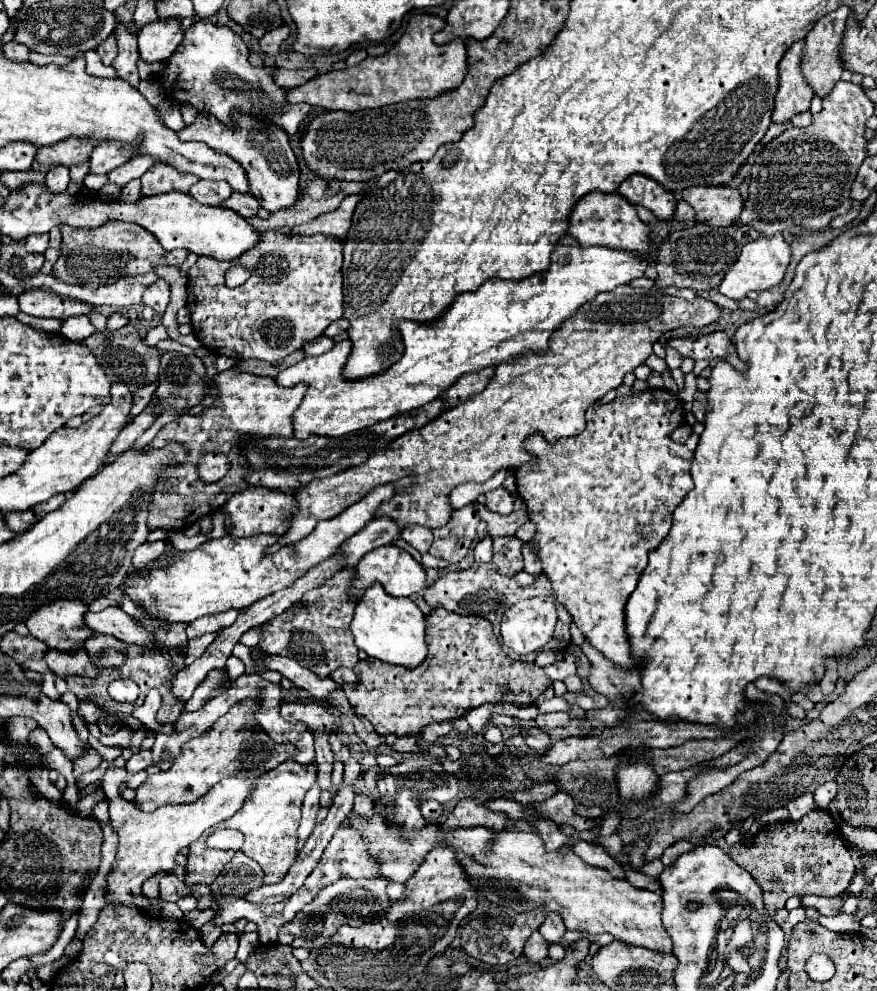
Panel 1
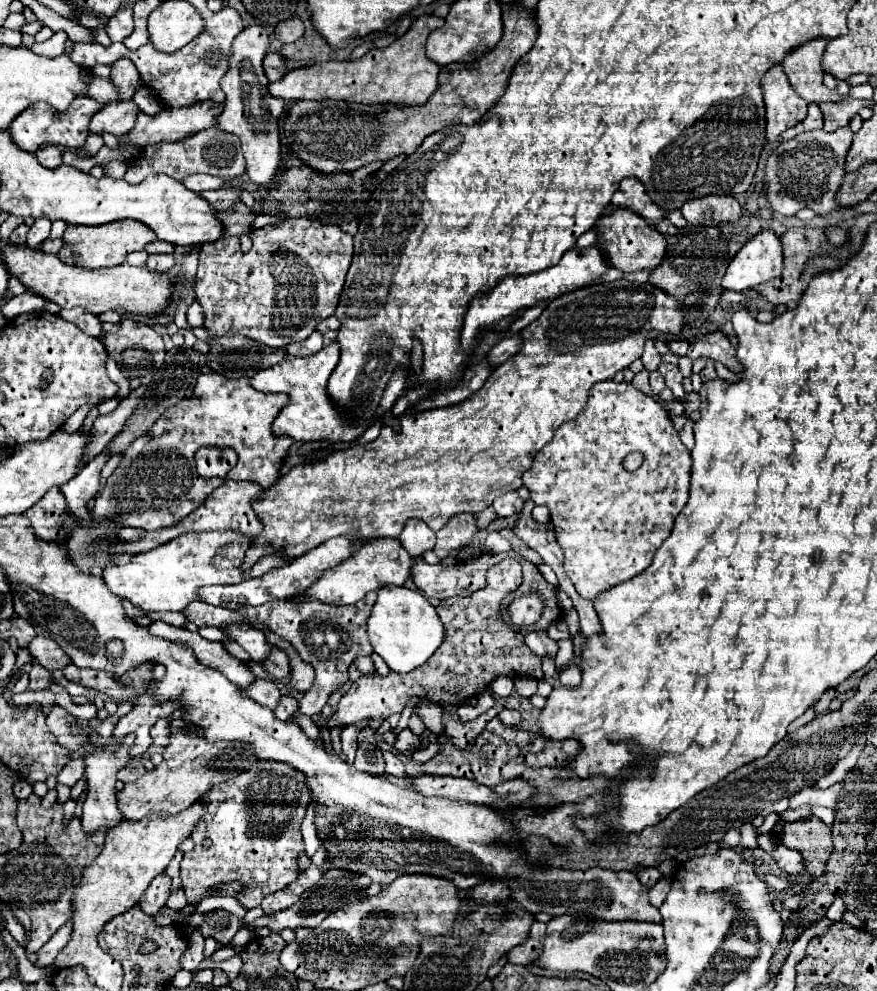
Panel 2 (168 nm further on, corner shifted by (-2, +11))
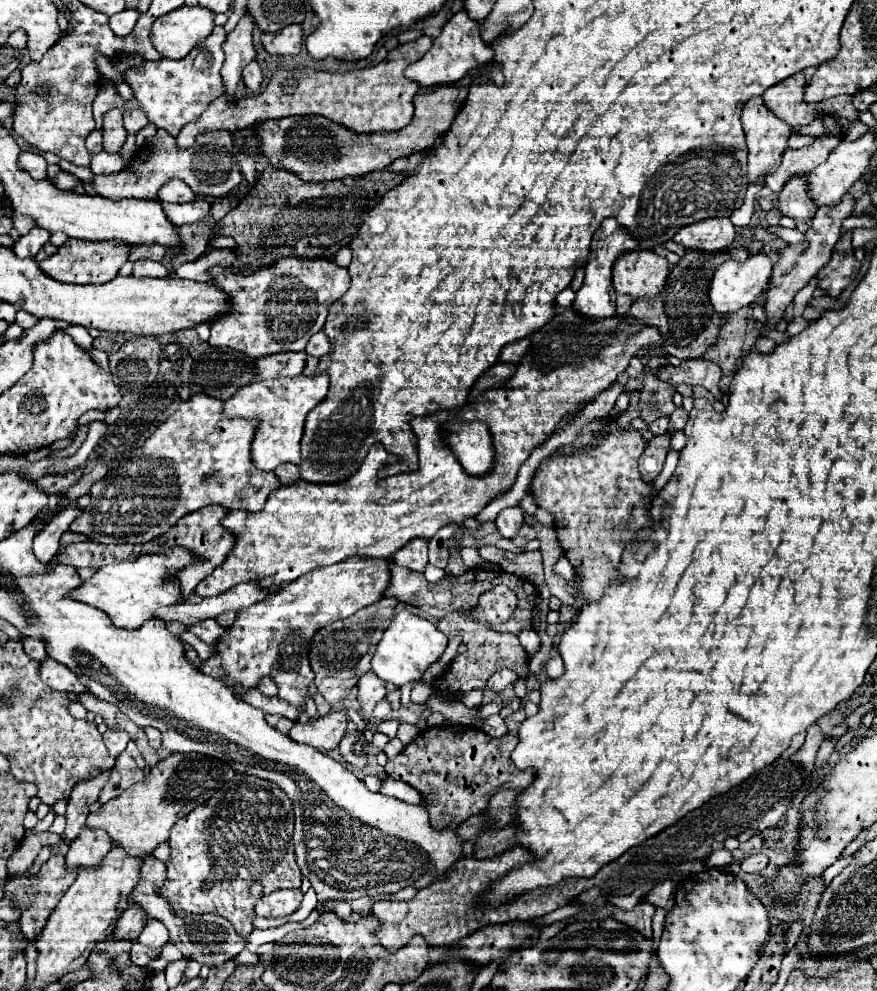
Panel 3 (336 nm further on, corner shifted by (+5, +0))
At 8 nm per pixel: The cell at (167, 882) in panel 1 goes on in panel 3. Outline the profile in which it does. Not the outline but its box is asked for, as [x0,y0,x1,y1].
[109,906,145,940]

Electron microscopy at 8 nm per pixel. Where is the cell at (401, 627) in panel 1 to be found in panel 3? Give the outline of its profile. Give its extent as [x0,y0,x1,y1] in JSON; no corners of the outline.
[373,610,447,688]

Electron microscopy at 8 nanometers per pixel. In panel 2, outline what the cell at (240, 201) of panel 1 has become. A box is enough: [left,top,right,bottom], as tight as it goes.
[200,187,242,211]

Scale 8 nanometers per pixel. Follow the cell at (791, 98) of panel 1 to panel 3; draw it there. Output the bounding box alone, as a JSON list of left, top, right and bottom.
[741,96,791,184]

